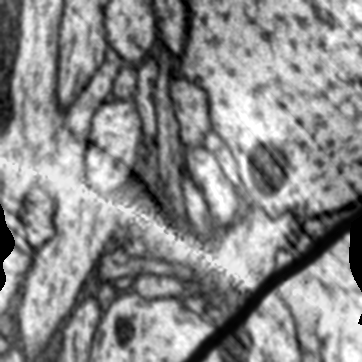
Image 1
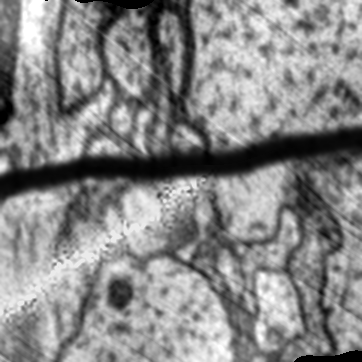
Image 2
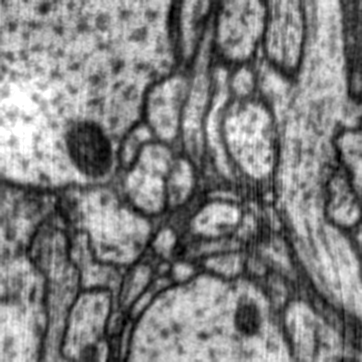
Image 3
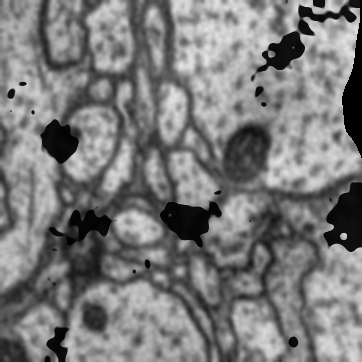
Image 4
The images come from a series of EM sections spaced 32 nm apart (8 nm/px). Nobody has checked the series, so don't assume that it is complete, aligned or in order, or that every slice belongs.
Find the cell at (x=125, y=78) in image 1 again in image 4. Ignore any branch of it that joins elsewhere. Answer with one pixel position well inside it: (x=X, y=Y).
(x=102, y=90)

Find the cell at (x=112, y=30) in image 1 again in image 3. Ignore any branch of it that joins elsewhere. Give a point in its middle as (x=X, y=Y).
(x=242, y=23)

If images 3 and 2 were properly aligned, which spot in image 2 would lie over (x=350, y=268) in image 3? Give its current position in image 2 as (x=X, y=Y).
(x=1, y=239)

